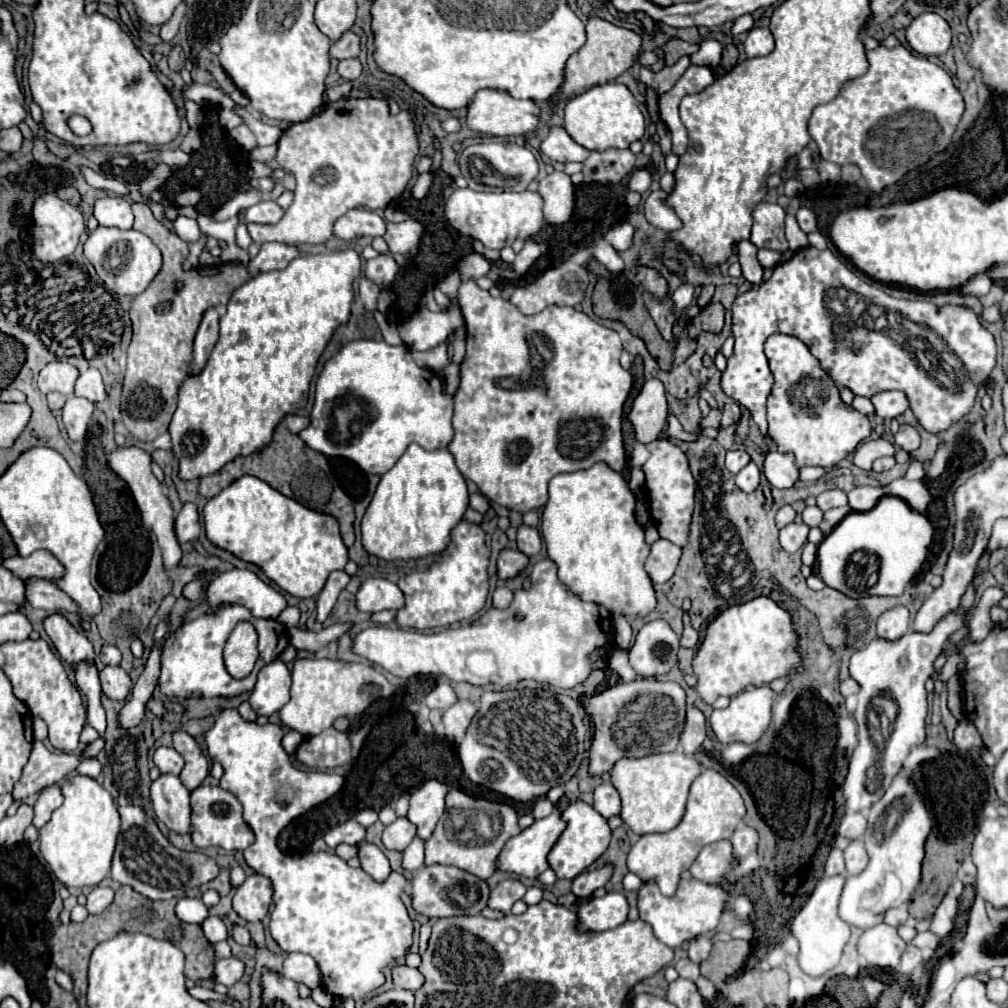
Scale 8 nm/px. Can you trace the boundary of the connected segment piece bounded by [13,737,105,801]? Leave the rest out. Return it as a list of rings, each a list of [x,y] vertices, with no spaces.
[[[99,737],[93,743],[89,743],[81,753],[51,753],[41,741],[35,741],[29,763],[23,769],[23,777],[13,789],[13,799],[23,801],[25,797],[61,781],[67,773],[75,771],[83,759],[97,757],[103,747],[105,739]]]

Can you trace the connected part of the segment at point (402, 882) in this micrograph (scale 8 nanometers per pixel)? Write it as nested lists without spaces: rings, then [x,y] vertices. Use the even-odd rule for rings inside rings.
[[[281,853],[281,867],[251,867],[255,873],[265,875],[273,887],[273,911],[269,931],[271,937],[279,943],[285,953],[305,953],[311,955],[321,973],[323,989],[333,997],[353,997],[355,1001],[363,999],[369,991],[383,985],[383,969],[407,955],[413,943],[413,921],[407,915],[407,909],[401,901],[401,893],[407,885],[407,879],[391,871],[385,883],[375,883],[361,867],[353,869],[335,853],[315,853],[315,859],[307,857],[285,857]]]

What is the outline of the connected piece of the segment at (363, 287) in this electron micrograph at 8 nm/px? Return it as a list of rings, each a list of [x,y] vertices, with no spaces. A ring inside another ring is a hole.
[[[361,277],[359,279],[359,297],[361,297],[365,309],[369,309],[369,311],[375,309],[377,293],[379,293],[379,287],[371,279],[367,279],[367,277]]]

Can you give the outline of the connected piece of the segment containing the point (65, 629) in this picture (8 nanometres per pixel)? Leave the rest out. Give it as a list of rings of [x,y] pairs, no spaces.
[[[61,613],[47,615],[43,619],[43,627],[45,627],[45,633],[49,635],[49,639],[53,641],[53,645],[57,647],[57,653],[69,665],[73,665],[75,661],[81,661],[81,659],[93,661],[95,655],[93,655],[91,643]]]

